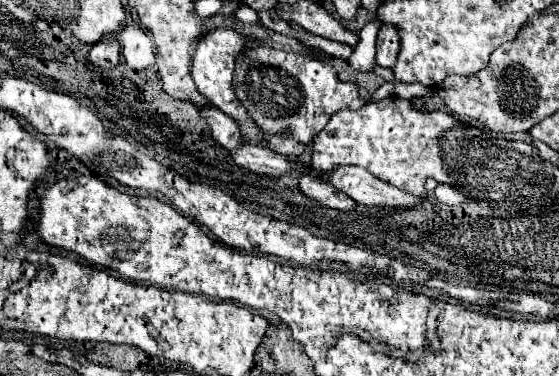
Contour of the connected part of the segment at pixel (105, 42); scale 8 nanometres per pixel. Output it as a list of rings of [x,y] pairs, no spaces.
[[[113,34],[103,36],[91,50],[89,60],[101,68],[113,68],[119,64],[119,42]]]

